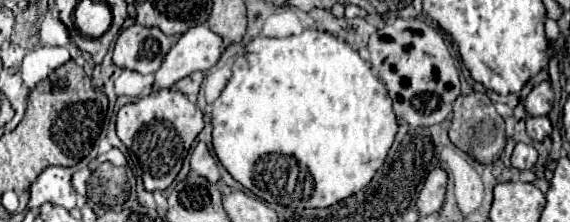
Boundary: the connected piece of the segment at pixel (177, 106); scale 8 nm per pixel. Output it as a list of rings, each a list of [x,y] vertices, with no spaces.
[[[160,89],[160,91],[152,91],[150,95],[138,99],[136,103],[128,103],[118,111],[118,121],[116,121],[116,131],[120,141],[128,147],[128,155],[132,159],[134,165],[140,167],[142,171],[142,181],[146,191],[154,191],[160,189],[164,191],[174,177],[178,175],[184,157],[188,155],[188,149],[192,145],[192,141],[196,139],[196,135],[202,131],[204,121],[202,121],[202,111],[178,89]]]

